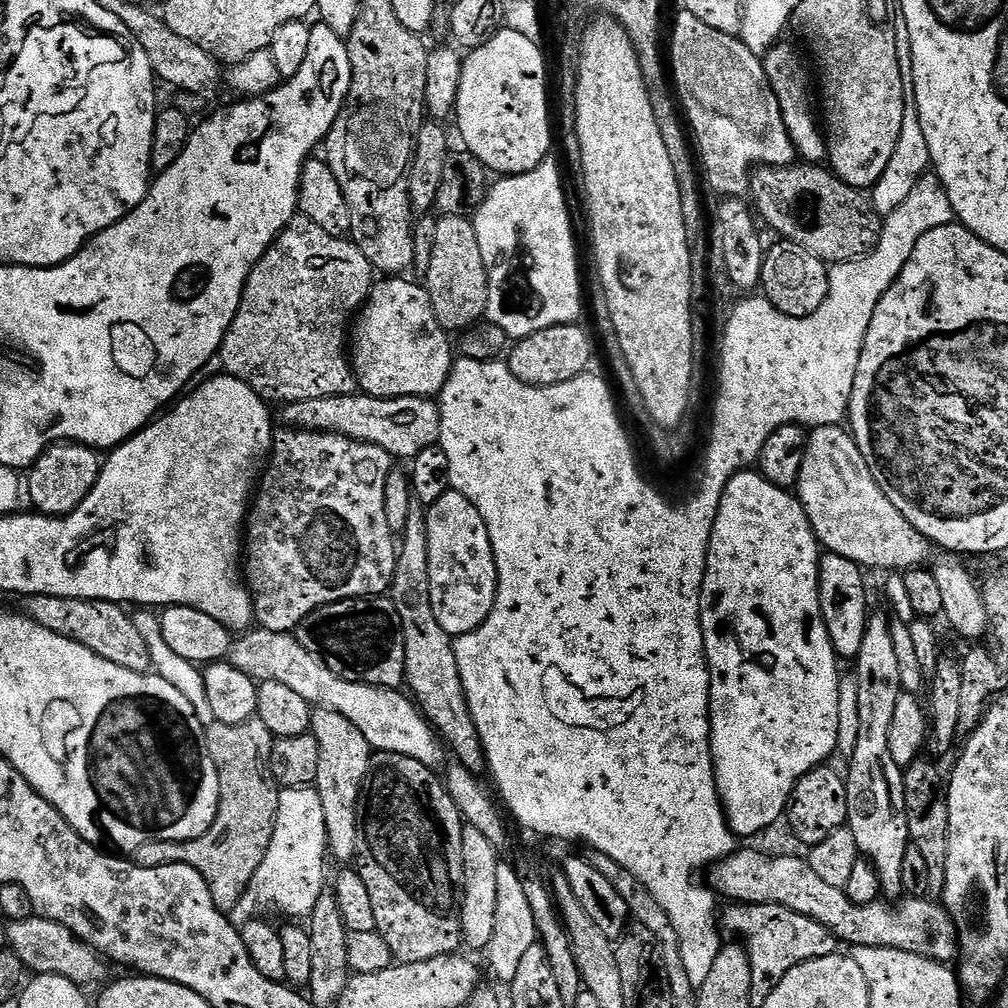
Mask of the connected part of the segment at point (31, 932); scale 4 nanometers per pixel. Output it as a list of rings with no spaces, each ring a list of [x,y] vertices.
[[[33,918],[24,924],[15,925],[10,932],[10,948],[24,964],[29,973],[40,975],[57,975],[69,979],[77,986],[100,984],[107,978],[105,961],[98,953],[79,940],[72,932],[60,924],[43,918]]]

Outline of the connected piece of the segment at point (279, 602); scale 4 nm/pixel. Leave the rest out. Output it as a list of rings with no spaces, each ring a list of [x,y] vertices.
[[[304,430],[299,434],[301,436],[290,437],[284,448],[275,449],[259,481],[258,491],[255,493],[254,503],[246,521],[246,584],[250,589],[255,619],[261,624],[259,627],[266,632],[288,634],[299,629],[305,623],[303,620],[314,615],[319,608],[328,608],[331,604],[342,603],[343,600],[364,600],[367,596],[380,596],[383,592],[385,595],[391,589],[393,578],[396,577],[398,548],[394,543],[394,534],[386,522],[386,478],[394,471],[393,456],[373,444],[359,444],[356,440],[347,440],[344,436],[331,432]]]

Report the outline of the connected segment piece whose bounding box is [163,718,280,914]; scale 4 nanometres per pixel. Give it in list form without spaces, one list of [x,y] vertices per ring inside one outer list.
[[[253,718],[245,722],[245,724],[239,724],[238,726],[226,726],[225,724],[219,725],[215,729],[216,733],[211,733],[208,750],[211,752],[214,758],[214,766],[218,770],[218,778],[220,779],[220,805],[218,806],[218,814],[214,818],[214,822],[210,826],[210,830],[205,836],[199,836],[197,840],[190,840],[187,844],[181,844],[179,846],[168,846],[163,849],[164,860],[168,862],[179,862],[181,864],[188,864],[194,870],[198,870],[202,874],[202,878],[208,884],[210,894],[214,898],[214,902],[220,911],[225,914],[232,914],[232,911],[240,904],[240,899],[246,896],[249,891],[254,874],[258,870],[258,866],[262,866],[262,858],[266,858],[266,850],[270,850],[270,838],[274,834],[274,826],[276,825],[276,811],[280,805],[280,792],[278,791],[278,785],[271,775],[271,762],[272,762],[272,746],[274,743],[274,737],[270,730],[266,730],[266,726],[258,718]]]

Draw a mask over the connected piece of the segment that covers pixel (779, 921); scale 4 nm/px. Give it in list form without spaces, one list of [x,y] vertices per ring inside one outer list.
[[[736,904],[722,912],[722,928],[725,933],[741,936],[743,947],[752,967],[752,994],[763,1002],[799,964],[818,958],[826,958],[837,951],[838,941],[827,928],[816,920],[806,918],[788,908],[773,904]]]

